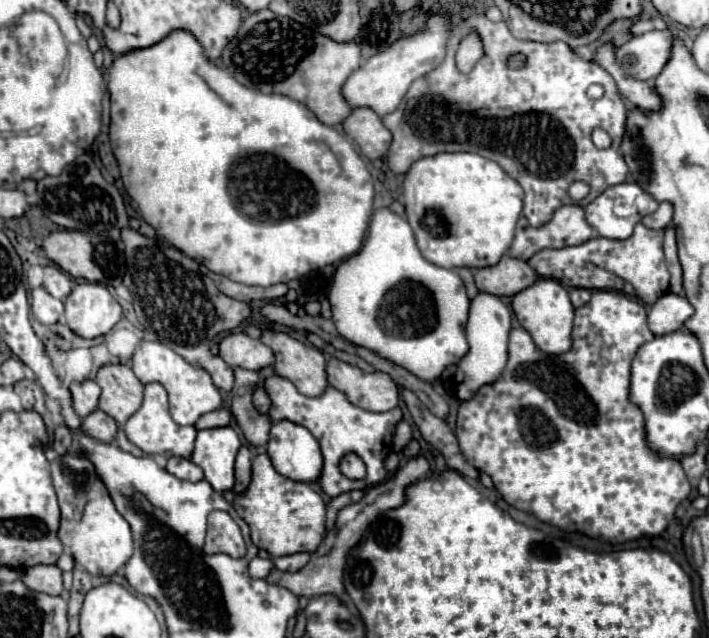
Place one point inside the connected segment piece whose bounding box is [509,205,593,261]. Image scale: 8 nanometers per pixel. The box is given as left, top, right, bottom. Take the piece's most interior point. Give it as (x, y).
(567, 227)

